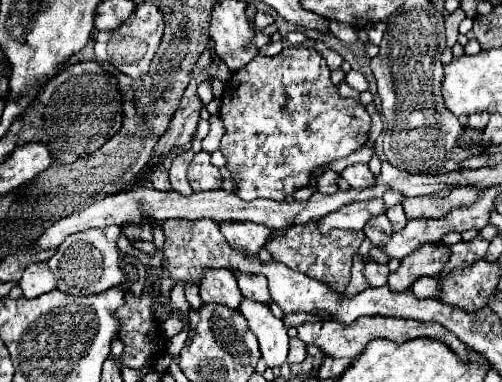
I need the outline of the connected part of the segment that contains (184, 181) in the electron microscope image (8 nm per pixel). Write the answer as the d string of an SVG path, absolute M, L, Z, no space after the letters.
M182 151L180 155L174 157L172 165L170 165L170 183L172 183L172 189L182 193L182 195L190 195L192 193L192 187L188 183L188 177L186 177L186 171L188 171L188 165L194 157L194 151Z

